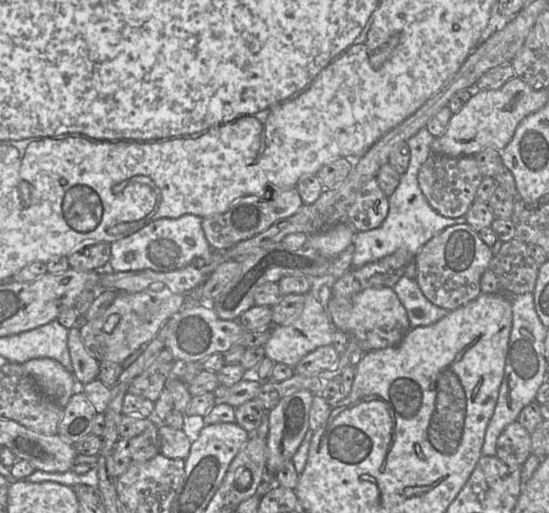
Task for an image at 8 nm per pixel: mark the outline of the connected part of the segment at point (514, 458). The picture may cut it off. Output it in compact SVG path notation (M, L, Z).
M516 420L507 425L496 444L496 457L509 467L522 467L531 454L531 434Z

